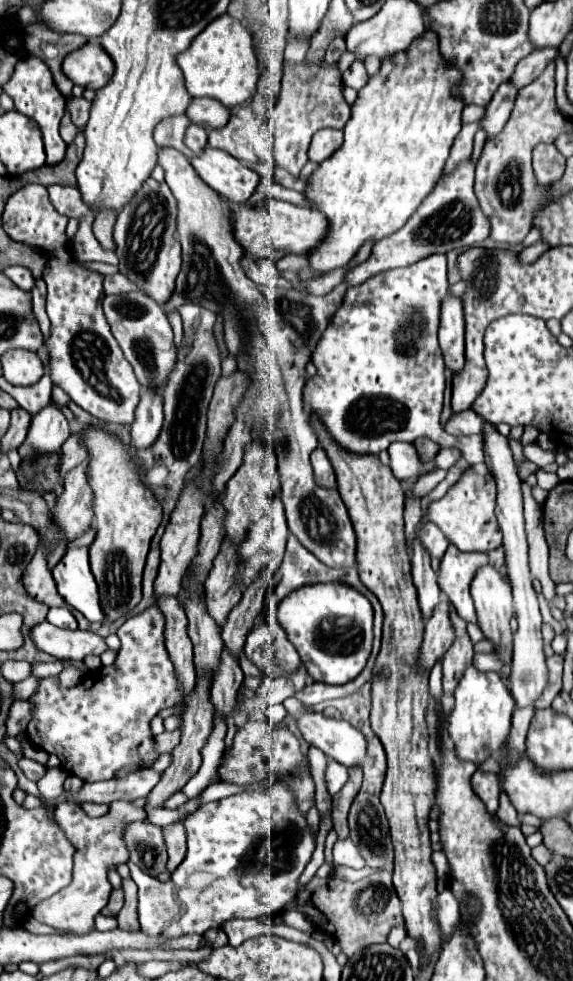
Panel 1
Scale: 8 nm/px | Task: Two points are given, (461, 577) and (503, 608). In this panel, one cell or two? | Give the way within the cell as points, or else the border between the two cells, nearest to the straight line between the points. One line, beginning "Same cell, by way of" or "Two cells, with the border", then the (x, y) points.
Two cells, with the border (477, 624), (476, 609), (470, 592), (470, 586), (473, 582), (474, 574), (479, 569), (482, 569), (482, 566), (490, 564)

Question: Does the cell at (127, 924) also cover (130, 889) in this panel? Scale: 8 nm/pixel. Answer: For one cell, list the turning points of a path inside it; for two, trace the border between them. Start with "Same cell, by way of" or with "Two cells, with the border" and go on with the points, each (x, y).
Same cell, by way of (130, 907)

